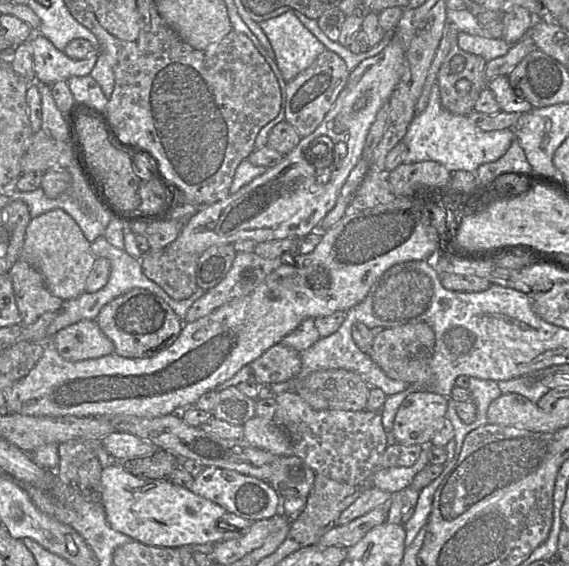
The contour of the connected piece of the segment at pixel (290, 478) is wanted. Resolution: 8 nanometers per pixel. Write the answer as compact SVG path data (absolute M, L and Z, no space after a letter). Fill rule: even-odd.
M283 456L274 461L268 484L282 497L308 497L316 473L299 457Z

